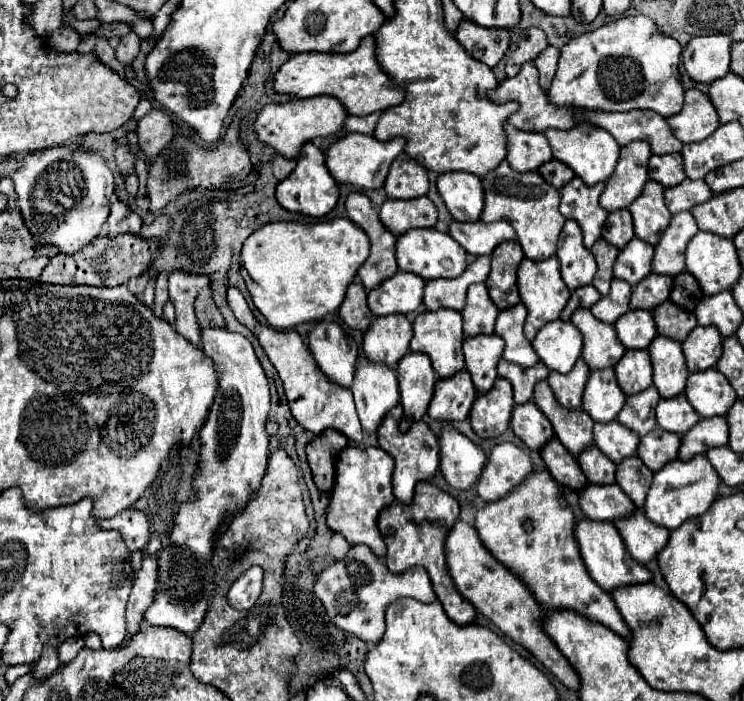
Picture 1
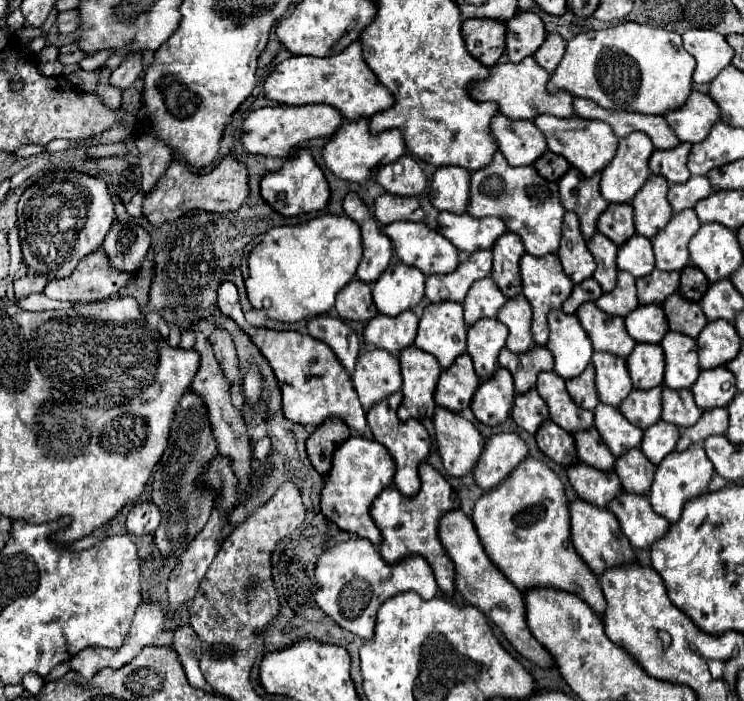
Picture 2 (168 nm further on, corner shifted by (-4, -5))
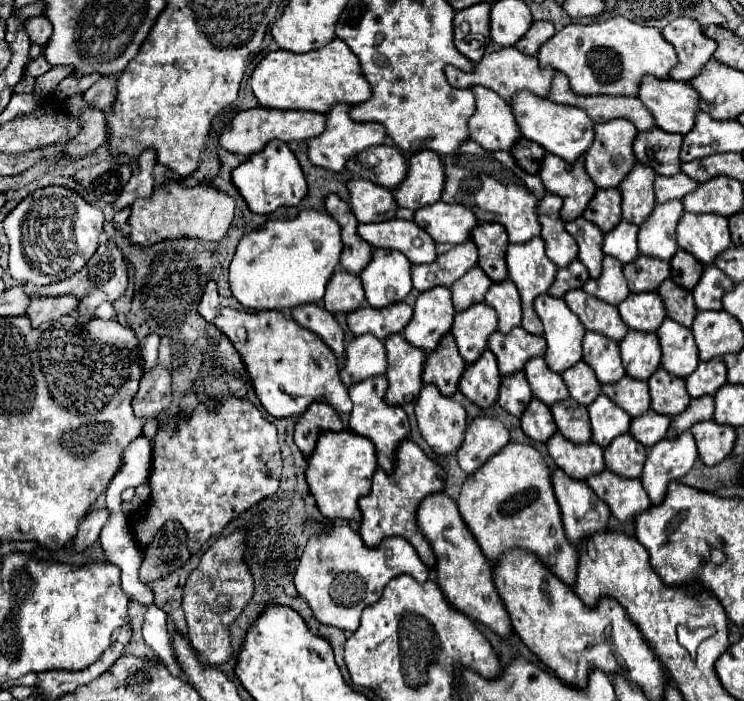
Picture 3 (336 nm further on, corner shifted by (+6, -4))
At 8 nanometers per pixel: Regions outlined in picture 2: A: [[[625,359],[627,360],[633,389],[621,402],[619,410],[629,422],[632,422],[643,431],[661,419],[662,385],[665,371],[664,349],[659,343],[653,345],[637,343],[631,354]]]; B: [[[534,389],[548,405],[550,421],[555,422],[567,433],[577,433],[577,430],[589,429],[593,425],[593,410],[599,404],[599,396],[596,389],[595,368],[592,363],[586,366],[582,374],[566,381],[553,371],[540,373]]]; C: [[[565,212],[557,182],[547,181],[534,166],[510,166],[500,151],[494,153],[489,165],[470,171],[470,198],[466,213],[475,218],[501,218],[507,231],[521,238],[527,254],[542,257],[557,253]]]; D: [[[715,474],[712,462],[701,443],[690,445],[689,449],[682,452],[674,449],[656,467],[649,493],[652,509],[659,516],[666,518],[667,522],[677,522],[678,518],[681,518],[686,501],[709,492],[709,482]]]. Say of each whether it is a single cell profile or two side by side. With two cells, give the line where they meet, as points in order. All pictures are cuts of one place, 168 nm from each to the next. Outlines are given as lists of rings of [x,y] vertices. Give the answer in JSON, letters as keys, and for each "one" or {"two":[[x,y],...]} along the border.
{"A":{"two":[[661,386],[657,385],[648,389],[633,389]]},"B":{"two":[[565,381],[565,388],[571,398],[582,408],[592,411]]},"C":"one","D":"one"}

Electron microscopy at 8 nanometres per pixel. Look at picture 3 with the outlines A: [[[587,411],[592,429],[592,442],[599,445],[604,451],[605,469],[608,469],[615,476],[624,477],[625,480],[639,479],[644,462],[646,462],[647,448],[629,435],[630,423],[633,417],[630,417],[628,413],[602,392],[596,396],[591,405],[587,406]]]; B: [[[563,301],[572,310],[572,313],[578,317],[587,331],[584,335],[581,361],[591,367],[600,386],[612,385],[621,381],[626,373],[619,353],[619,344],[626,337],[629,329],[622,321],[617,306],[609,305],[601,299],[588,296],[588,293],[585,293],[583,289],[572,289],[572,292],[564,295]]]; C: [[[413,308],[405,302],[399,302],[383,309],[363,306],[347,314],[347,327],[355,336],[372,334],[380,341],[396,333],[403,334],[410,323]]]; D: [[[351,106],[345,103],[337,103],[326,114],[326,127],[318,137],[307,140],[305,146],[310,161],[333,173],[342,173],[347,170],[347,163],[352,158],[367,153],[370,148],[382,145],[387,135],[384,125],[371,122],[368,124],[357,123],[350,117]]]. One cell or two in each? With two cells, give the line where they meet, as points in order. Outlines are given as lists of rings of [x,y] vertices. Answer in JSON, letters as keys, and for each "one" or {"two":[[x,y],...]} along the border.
{"A":{"two":[[628,433],[625,432],[622,435],[618,435],[603,450]]},"B":{"two":[[587,332],[599,332],[619,343]]},"C":"one","D":"one"}

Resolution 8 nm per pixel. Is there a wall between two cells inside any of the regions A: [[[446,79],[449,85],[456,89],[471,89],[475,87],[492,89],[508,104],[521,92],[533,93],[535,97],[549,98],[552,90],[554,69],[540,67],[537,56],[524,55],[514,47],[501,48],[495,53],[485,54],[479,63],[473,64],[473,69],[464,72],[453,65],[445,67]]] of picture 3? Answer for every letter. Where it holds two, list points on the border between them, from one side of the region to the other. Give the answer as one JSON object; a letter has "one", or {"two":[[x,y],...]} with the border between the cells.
{"A":"one"}

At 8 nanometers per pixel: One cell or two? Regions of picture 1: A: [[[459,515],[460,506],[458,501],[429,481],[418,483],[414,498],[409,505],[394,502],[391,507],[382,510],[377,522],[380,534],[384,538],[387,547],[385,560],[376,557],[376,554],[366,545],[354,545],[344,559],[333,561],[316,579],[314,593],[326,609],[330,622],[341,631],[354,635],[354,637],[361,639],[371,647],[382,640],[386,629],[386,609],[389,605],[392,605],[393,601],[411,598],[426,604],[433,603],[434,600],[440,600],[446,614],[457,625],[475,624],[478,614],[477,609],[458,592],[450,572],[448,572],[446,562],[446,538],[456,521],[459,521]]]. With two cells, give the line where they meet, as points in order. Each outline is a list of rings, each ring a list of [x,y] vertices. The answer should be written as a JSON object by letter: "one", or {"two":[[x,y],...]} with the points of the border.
{"A":{"two":[[385,560],[386,567],[396,574],[420,565],[427,572],[437,599]]}}

